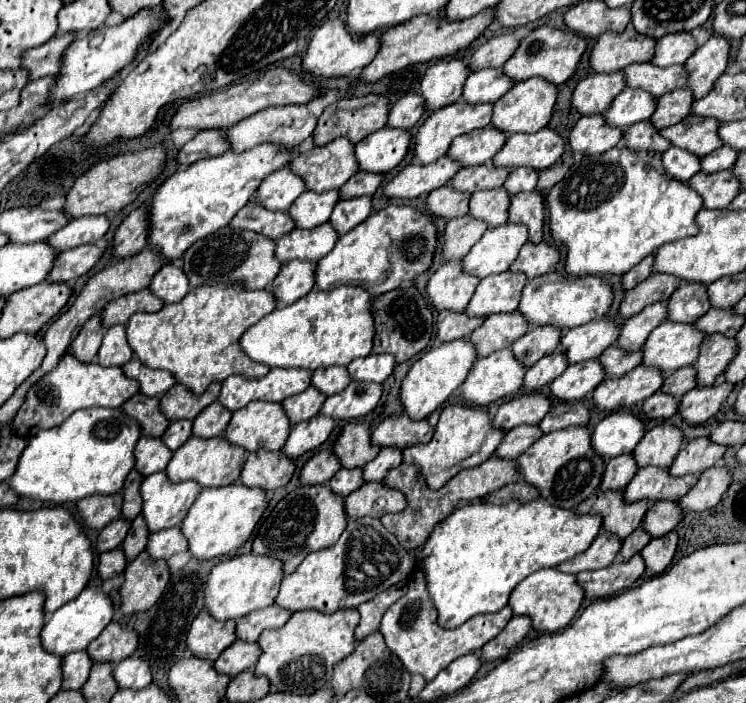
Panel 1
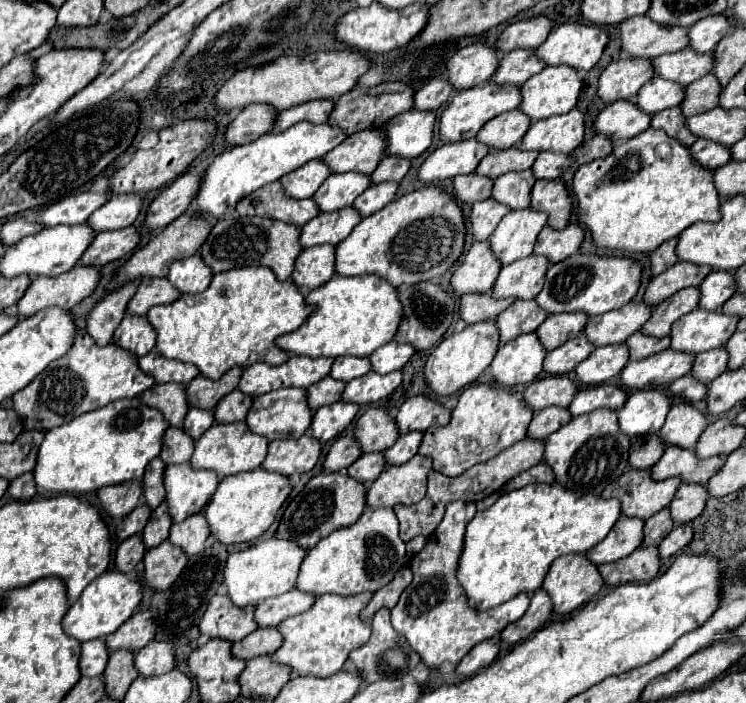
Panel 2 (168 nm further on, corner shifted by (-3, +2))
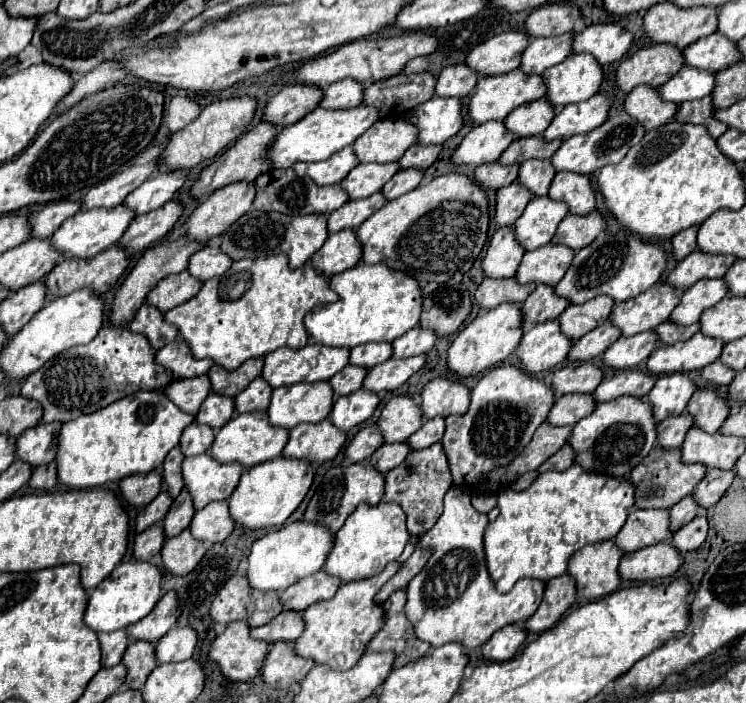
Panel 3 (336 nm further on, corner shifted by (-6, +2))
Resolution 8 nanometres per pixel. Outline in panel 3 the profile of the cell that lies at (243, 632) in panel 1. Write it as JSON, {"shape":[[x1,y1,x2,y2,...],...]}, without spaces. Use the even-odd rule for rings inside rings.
{"shape":[[319,570,311,578,295,582,287,590,283,590,279,594,279,600,285,608,289,608,293,612,303,612,305,608,309,608,315,602,333,598,339,584,341,582,333,582,333,578,325,578,325,574,321,574,321,570]]}

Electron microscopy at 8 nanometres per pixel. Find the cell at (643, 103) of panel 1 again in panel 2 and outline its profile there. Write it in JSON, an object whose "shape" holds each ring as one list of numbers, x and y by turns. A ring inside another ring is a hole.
{"shape":[[654,76,648,84,644,84,636,96,636,104,650,114,656,114,660,110,680,106,682,98,686,94,686,86,678,82,666,82,664,78]]}

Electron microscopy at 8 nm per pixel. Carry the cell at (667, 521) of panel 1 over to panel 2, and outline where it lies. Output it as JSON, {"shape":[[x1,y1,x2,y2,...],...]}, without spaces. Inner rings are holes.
{"shape":[[680,484,670,510,672,510,672,518,674,524,686,524,692,522,696,516,702,514,706,500,710,496,706,494,706,486,704,484]]}

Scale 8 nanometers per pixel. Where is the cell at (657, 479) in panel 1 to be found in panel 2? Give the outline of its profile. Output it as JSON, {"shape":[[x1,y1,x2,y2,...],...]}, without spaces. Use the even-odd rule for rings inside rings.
{"shape":[[668,446,664,456,652,468,652,478,666,480,670,476,680,476,682,482,706,484,722,468,722,462,726,462,726,456,700,460,696,458,694,450,680,448,680,446]]}

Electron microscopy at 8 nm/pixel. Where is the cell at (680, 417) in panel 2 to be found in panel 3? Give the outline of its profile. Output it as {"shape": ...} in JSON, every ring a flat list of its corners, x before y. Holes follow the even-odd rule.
{"shape":[[703,388,691,396,687,404,687,414,693,418,695,428,701,428,707,434,715,434,727,418,729,406,723,402,723,398,717,396,715,390]]}

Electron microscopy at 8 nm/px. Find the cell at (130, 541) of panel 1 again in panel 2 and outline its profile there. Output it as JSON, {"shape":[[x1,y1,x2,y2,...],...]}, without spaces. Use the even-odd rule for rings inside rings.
{"shape":[[162,502,152,512,152,518,150,518,150,522,146,524,146,528,142,532,142,538,144,538,146,548,154,548,154,546,162,544,170,536,170,526,172,526,172,518,170,518,170,512,168,512,166,502]]}

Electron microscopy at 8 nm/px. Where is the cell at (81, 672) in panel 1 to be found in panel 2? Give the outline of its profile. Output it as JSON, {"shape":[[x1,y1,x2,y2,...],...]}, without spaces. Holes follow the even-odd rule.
{"shape":[[104,640,82,642,82,658,80,658,80,672,82,676,102,676,110,658,110,650,106,648]]}

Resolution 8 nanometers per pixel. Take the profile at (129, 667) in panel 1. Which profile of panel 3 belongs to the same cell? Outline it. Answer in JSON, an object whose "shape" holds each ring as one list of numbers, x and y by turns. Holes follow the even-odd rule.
{"shape":[[171,628,155,646,155,660,159,664,183,662,191,658,197,634,191,628]]}

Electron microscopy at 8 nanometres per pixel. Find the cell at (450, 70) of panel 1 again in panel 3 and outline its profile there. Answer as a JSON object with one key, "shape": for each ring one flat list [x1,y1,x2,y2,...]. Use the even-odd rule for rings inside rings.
{"shape":[[503,32,477,44,465,64,483,76,499,76,515,70,521,62,521,50,529,44,525,32]]}

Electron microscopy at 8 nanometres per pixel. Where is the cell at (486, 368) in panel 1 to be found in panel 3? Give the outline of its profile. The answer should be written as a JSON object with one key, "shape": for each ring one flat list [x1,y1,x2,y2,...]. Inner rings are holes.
{"shape":[[543,322,523,334,515,354,519,366,529,374,539,374,543,370,555,368,565,360,565,354,571,348,571,340,561,334,559,322]]}

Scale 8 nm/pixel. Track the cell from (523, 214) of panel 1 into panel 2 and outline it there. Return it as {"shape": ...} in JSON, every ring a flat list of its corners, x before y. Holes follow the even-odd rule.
{"shape":[[538,180,532,190,530,208,548,212,548,226,566,228,572,214,572,198,570,190,562,180]]}

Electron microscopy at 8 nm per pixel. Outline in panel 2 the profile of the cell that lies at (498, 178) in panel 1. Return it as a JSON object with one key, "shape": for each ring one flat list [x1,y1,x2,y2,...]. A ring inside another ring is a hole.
{"shape":[[512,146,506,150,494,150,480,162,476,172,484,174,488,178,498,178,498,176,512,172,512,170,528,170,528,168,532,168,538,154,540,152,518,150,518,146]]}

